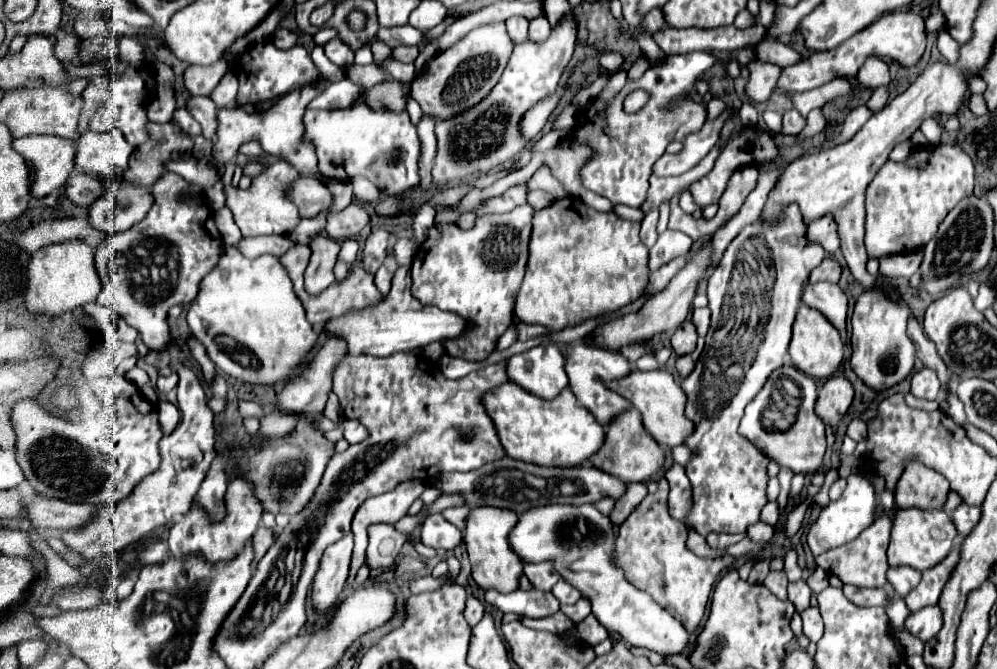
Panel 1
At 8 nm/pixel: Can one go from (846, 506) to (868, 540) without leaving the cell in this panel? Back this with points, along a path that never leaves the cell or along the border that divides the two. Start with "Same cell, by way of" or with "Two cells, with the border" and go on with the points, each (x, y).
Two cells, with the border (815, 556), (854, 541), (867, 527), (871, 526), (871, 523), (874, 522), (876, 510), (879, 509)

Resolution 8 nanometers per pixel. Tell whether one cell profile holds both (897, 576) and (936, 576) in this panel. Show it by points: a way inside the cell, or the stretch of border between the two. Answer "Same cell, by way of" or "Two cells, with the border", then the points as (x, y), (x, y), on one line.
Two cells, with the border (904, 598), (909, 594), (909, 591), (912, 591), (921, 582), (921, 572)

